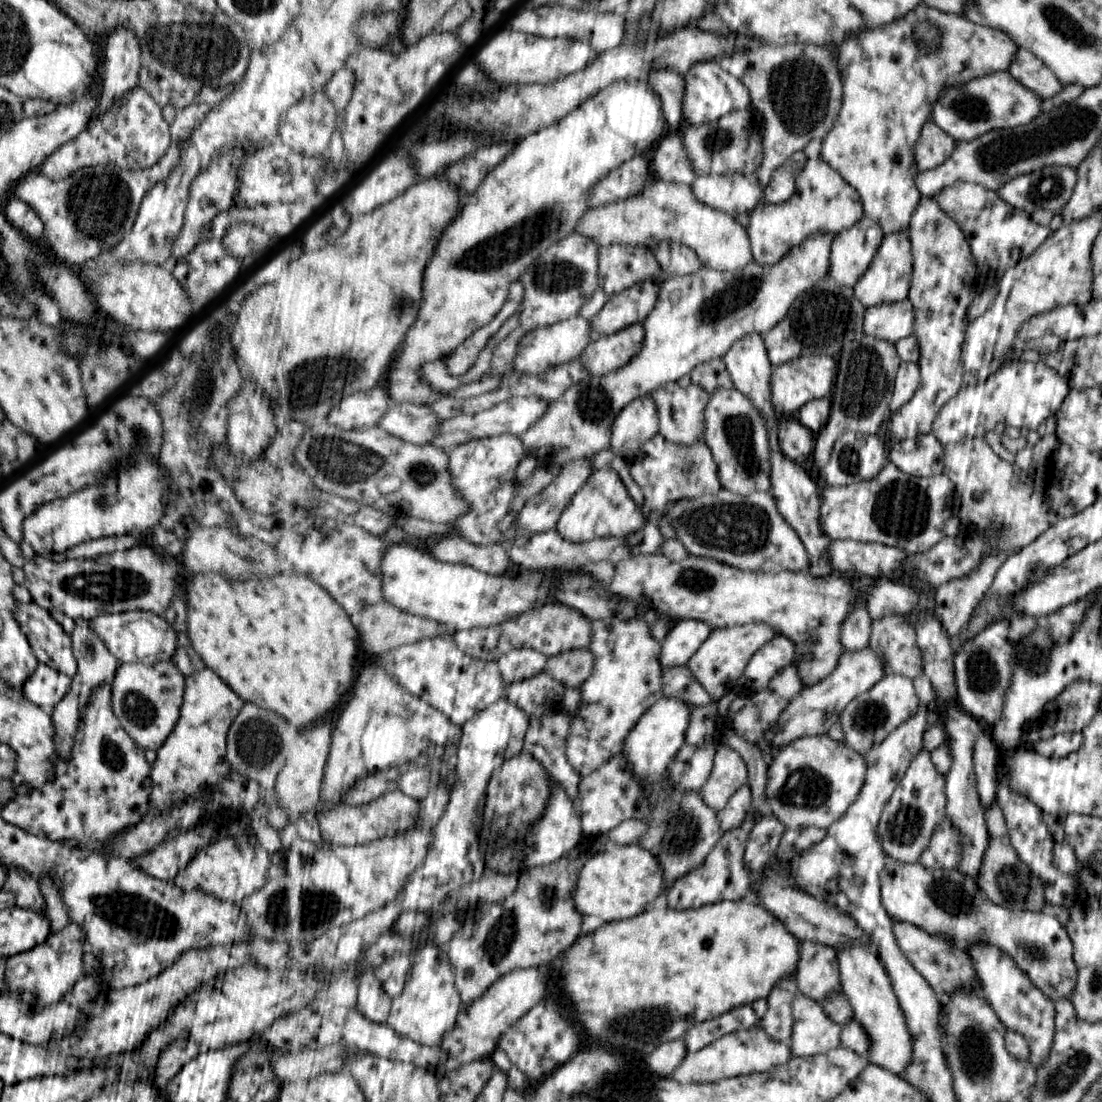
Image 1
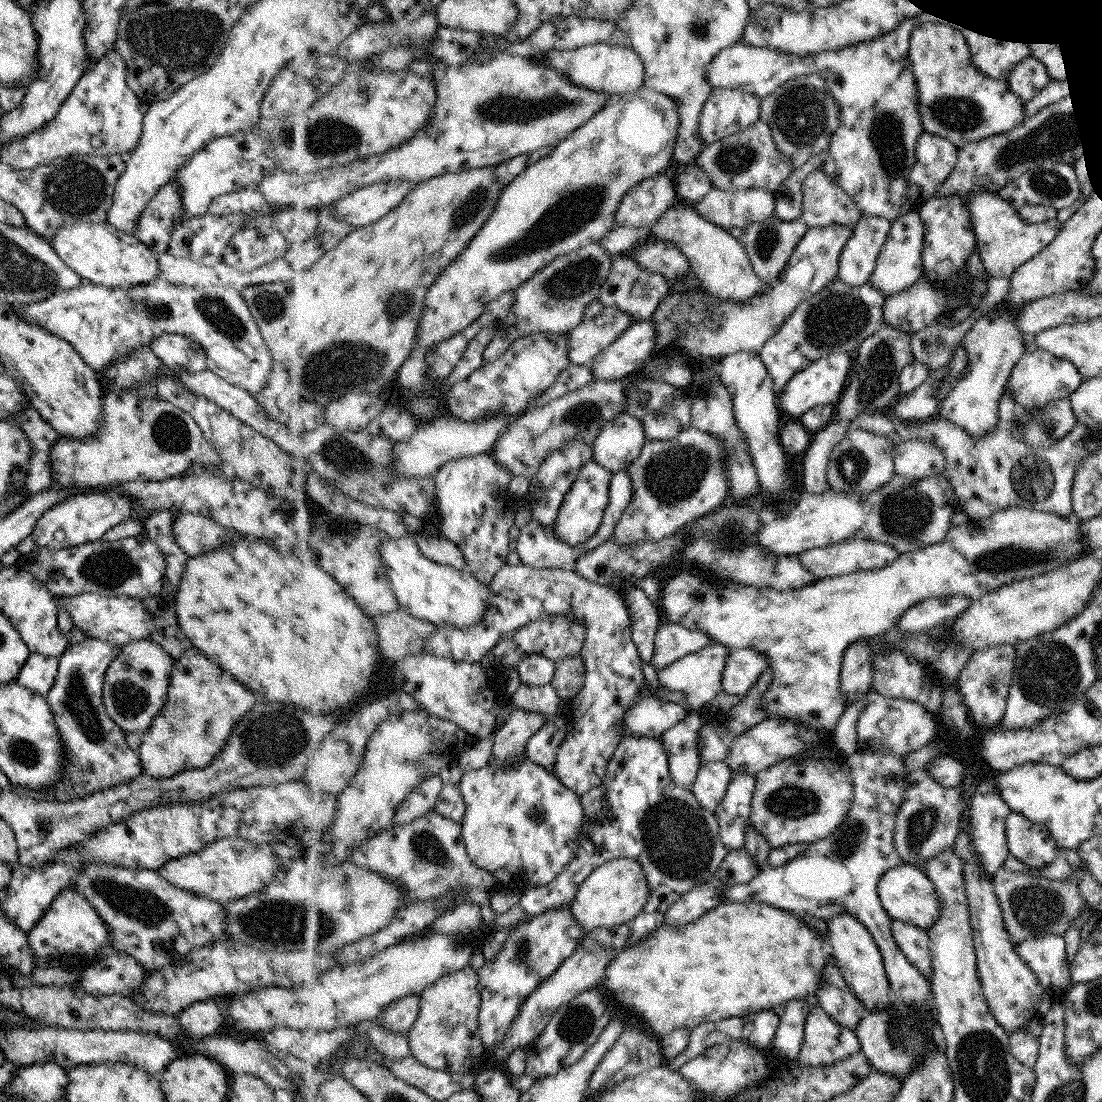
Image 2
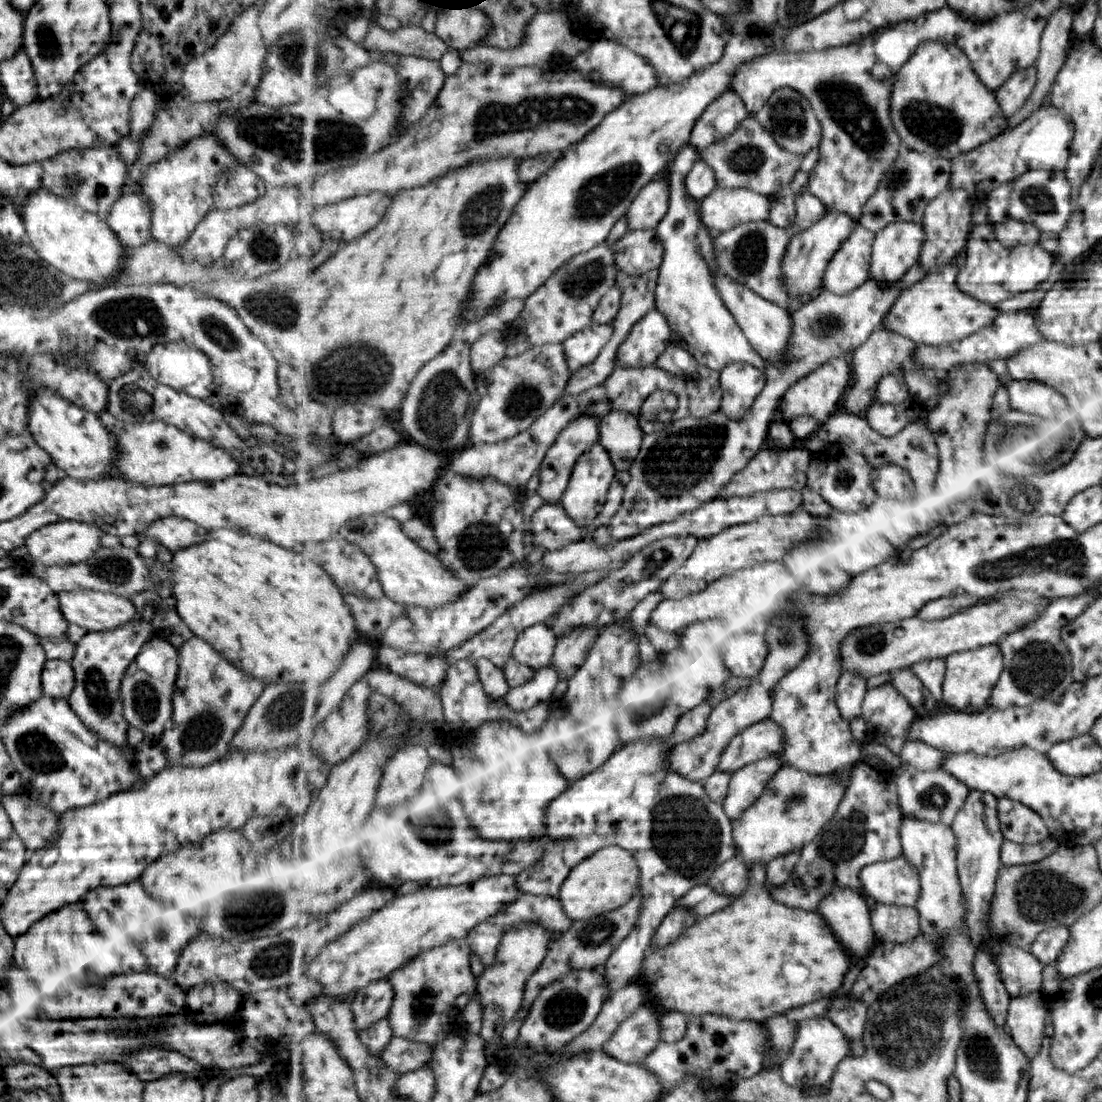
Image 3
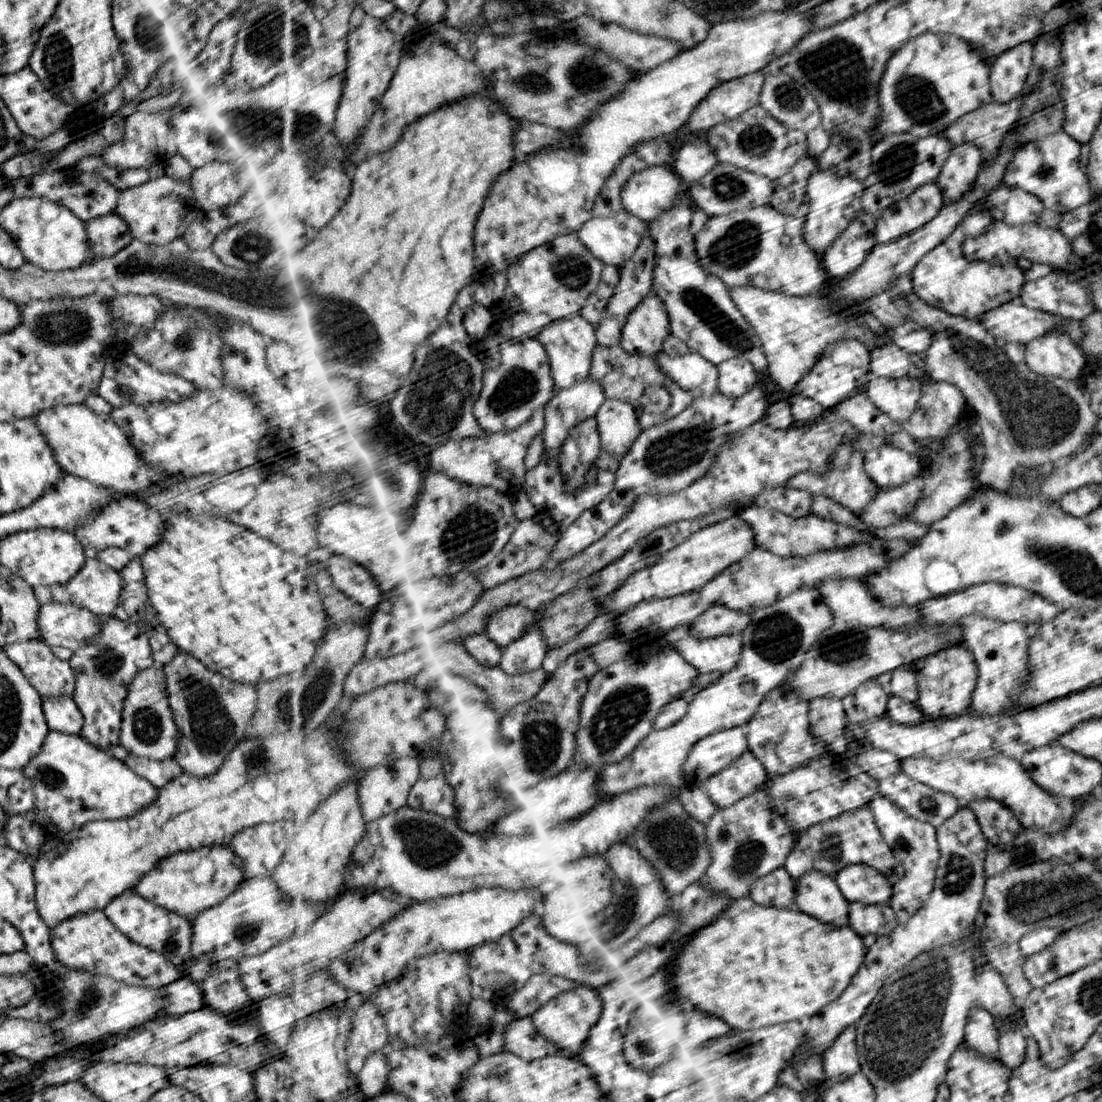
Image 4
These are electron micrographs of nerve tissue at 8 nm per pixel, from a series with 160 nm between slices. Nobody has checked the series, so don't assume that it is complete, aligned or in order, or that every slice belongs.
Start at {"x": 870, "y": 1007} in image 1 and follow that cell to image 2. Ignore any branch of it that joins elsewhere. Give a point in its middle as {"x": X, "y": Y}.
{"x": 856, "y": 953}

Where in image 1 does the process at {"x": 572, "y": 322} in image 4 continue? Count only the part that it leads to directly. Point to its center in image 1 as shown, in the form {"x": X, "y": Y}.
{"x": 633, "y": 308}

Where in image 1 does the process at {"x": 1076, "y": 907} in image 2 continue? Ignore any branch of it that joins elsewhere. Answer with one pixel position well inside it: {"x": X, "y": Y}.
{"x": 1004, "y": 880}

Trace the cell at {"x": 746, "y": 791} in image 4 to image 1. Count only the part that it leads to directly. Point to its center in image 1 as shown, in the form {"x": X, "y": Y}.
{"x": 739, "y": 810}

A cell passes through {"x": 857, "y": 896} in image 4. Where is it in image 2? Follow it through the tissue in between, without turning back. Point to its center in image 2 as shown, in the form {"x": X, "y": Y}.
{"x": 909, "y": 895}

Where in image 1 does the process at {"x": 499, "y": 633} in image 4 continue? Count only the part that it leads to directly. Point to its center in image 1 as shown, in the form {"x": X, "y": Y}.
{"x": 517, "y": 665}

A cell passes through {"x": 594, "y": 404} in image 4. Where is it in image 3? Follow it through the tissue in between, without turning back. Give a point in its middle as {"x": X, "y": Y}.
{"x": 557, "y": 472}

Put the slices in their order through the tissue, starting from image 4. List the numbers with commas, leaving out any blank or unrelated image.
4, 3, 2, 1

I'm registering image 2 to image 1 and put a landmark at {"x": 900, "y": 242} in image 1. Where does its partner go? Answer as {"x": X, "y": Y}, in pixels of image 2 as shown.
{"x": 911, "y": 246}

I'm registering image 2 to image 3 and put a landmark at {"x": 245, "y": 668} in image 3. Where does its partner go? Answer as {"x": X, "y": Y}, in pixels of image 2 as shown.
{"x": 240, "y": 675}

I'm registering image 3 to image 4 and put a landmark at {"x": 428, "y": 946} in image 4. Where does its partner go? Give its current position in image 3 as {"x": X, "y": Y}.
{"x": 433, "y": 929}

